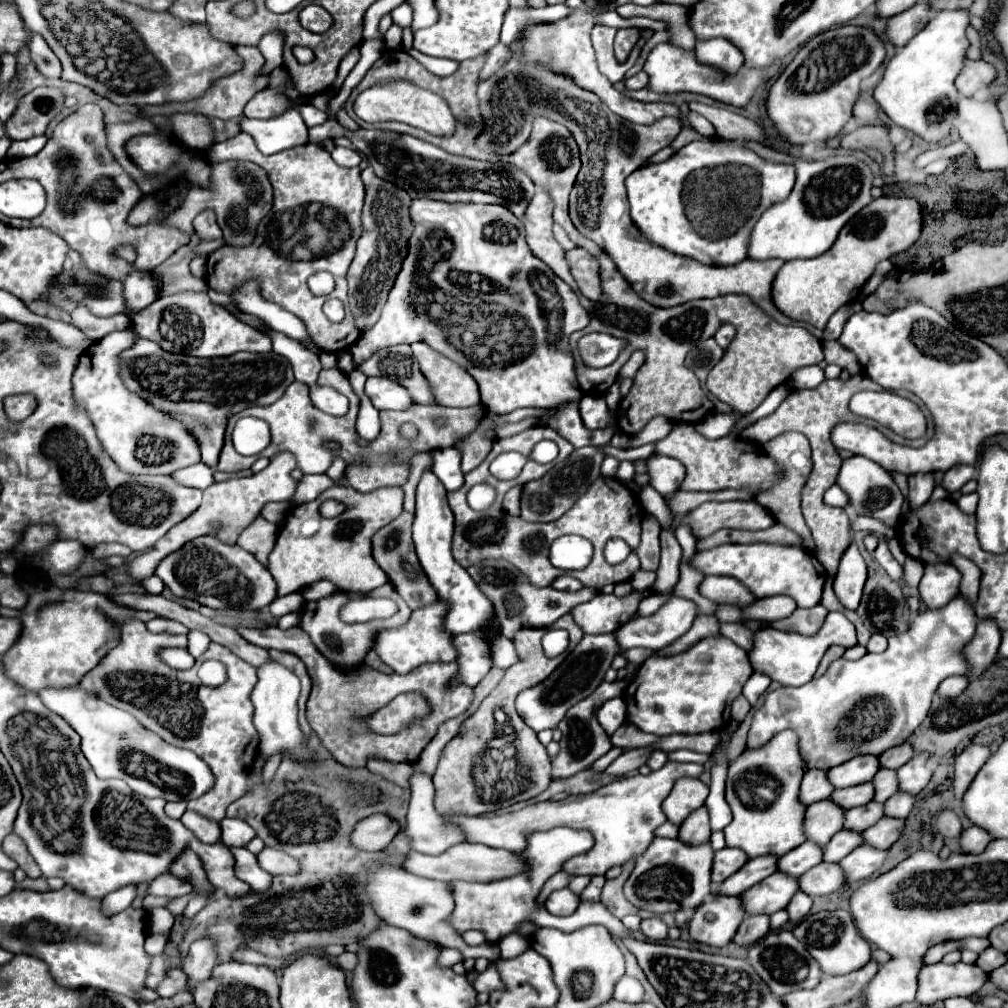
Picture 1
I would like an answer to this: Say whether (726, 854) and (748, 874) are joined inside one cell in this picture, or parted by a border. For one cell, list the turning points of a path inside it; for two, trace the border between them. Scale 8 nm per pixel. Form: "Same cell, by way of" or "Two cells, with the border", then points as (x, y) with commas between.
Two cells, with the border (713, 889), (721, 885), (725, 879), (733, 876), (733, 873), (739, 871), (748, 859)

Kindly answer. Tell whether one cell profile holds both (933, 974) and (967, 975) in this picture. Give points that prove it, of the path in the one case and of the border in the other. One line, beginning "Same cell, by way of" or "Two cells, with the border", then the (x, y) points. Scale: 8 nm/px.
Same cell, by way of (951, 984)

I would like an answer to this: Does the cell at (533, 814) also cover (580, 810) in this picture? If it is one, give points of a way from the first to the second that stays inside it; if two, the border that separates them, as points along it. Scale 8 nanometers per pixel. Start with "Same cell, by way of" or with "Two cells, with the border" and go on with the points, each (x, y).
Same cell, by way of (557, 815)

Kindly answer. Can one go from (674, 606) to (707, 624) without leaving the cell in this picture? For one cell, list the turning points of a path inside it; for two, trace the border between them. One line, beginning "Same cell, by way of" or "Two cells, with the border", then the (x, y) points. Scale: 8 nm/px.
Two cells, with the border (654, 652), (664, 649), (667, 645), (672, 645), (673, 641), (682, 637), (692, 627), (695, 619), (700, 614)

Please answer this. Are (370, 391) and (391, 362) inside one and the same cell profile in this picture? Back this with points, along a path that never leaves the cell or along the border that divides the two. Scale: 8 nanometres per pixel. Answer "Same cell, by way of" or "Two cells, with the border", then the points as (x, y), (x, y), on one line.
Two cells, with the border (368, 378), (374, 376), (386, 377), (402, 385), (408, 390), (414, 402)

